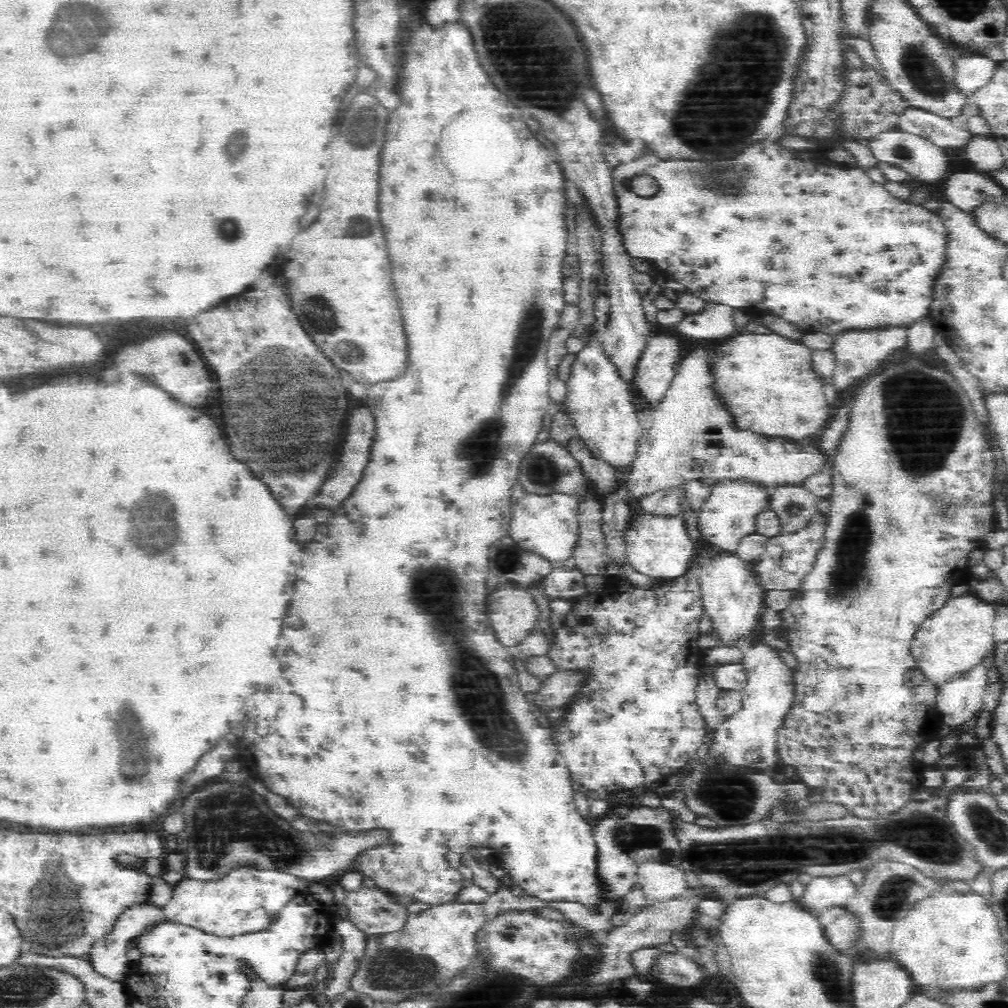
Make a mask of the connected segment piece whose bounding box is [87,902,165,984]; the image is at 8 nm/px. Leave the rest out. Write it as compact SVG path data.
M149 902L128 904L128 906L124 906L124 909L118 918L114 920L112 930L96 940L87 959L94 967L94 970L102 976L114 982L125 984L131 979L128 975L130 962L126 958L126 950L130 950L130 942L136 943L136 939L139 936L146 934L154 926L165 922L165 919L163 918L162 911Z

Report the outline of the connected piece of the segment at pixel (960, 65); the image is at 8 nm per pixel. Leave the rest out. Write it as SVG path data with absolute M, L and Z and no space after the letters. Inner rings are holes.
M961 56L955 61L955 85L964 93L971 95L975 90L990 82L997 63L988 56Z

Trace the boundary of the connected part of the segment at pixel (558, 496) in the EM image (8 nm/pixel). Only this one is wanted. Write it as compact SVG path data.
M586 488L570 494L552 493L535 495L526 493L523 498L514 501L511 508L508 537L526 552L534 553L551 564L564 564L573 556L579 539L578 515L581 502L585 501Z

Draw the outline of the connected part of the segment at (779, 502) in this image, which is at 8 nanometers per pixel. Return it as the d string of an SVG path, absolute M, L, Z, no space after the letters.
M778 485L772 487L770 510L782 520L781 534L798 532L800 528L786 528L792 522L792 516L802 514L804 518L813 518L818 514L815 508L817 498L803 485Z

